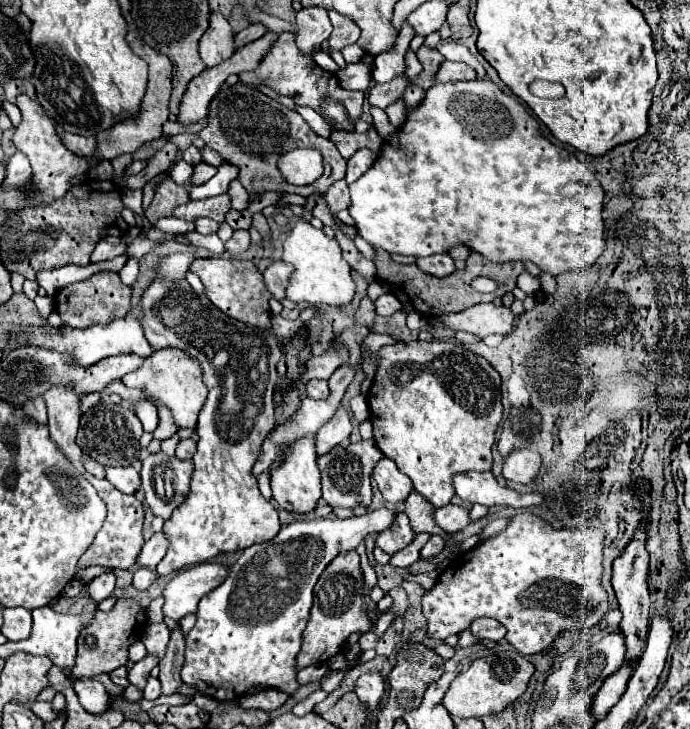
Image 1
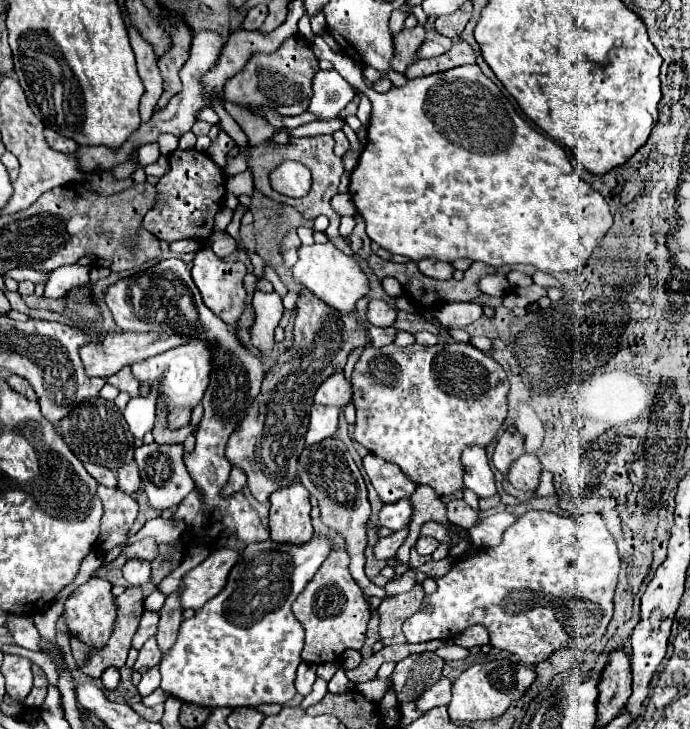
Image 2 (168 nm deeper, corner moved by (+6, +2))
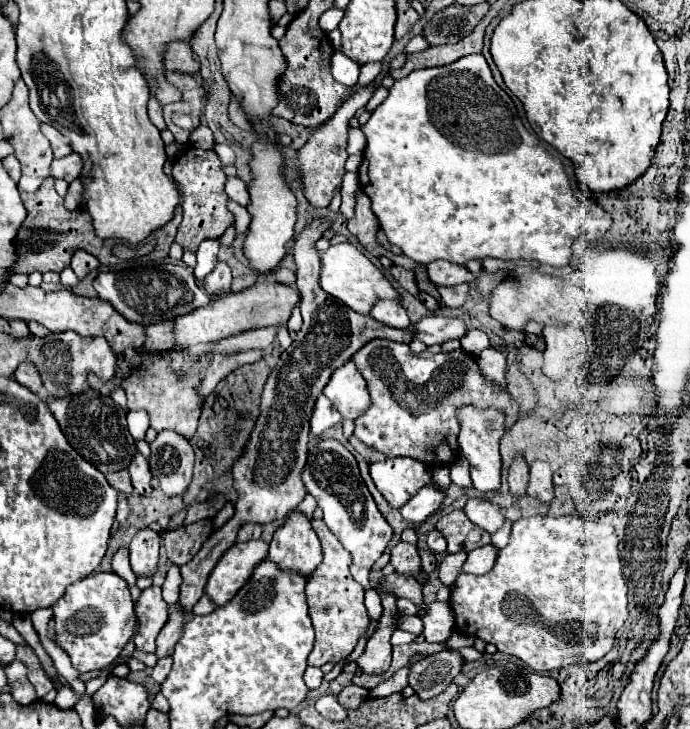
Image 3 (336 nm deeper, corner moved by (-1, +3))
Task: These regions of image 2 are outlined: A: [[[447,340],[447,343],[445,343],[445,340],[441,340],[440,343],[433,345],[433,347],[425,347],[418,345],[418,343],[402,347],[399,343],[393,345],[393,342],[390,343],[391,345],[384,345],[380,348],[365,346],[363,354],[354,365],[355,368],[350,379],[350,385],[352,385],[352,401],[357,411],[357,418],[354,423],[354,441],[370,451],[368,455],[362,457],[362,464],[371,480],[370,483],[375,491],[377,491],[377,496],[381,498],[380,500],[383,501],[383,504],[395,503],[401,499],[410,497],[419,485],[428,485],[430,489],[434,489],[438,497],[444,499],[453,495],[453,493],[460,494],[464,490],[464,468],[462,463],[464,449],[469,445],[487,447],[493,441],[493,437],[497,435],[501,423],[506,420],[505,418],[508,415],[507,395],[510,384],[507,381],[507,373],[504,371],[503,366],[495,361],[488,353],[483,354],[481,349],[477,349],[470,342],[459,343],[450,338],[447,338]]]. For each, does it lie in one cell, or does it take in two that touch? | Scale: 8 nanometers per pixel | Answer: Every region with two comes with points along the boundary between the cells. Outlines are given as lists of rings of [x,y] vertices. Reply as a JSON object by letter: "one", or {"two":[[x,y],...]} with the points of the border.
{"A":{"two":[[370,452],[389,462],[393,462],[417,486]]}}

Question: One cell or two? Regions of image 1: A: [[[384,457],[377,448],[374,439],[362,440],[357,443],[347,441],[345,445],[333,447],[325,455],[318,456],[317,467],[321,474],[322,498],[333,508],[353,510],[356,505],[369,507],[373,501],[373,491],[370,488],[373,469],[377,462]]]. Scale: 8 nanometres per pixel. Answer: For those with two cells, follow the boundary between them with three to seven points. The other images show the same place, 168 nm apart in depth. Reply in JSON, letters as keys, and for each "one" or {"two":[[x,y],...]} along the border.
{"A":"one"}

